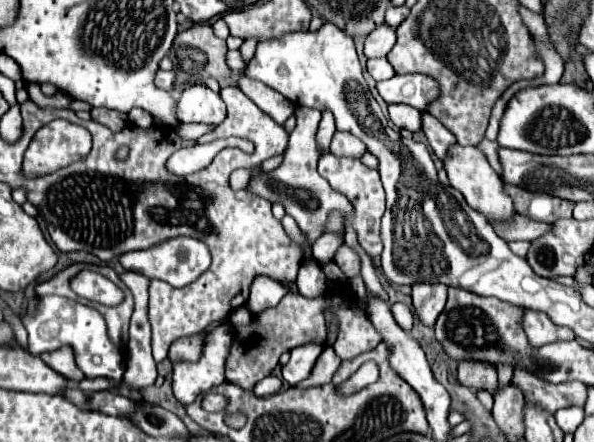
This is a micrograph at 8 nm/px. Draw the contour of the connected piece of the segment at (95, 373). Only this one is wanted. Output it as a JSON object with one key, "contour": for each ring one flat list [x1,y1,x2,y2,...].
{"contour":[[43,295,37,301,33,313,19,315,23,327,29,333,29,351,33,355,41,355,45,351,55,351,61,345,69,345,75,355,77,367,85,373,87,379,105,377,115,383,123,379,125,373,125,351,119,351,107,335,105,319,91,307,75,303,71,299,59,295]]}

